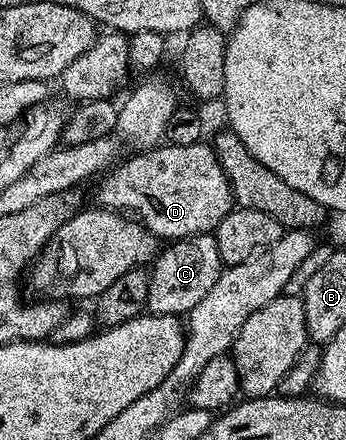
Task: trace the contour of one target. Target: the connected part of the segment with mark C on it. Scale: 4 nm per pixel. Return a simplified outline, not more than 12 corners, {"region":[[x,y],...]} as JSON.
{"region":[[214,233],[150,267],[146,309],[187,316],[223,274]]}

